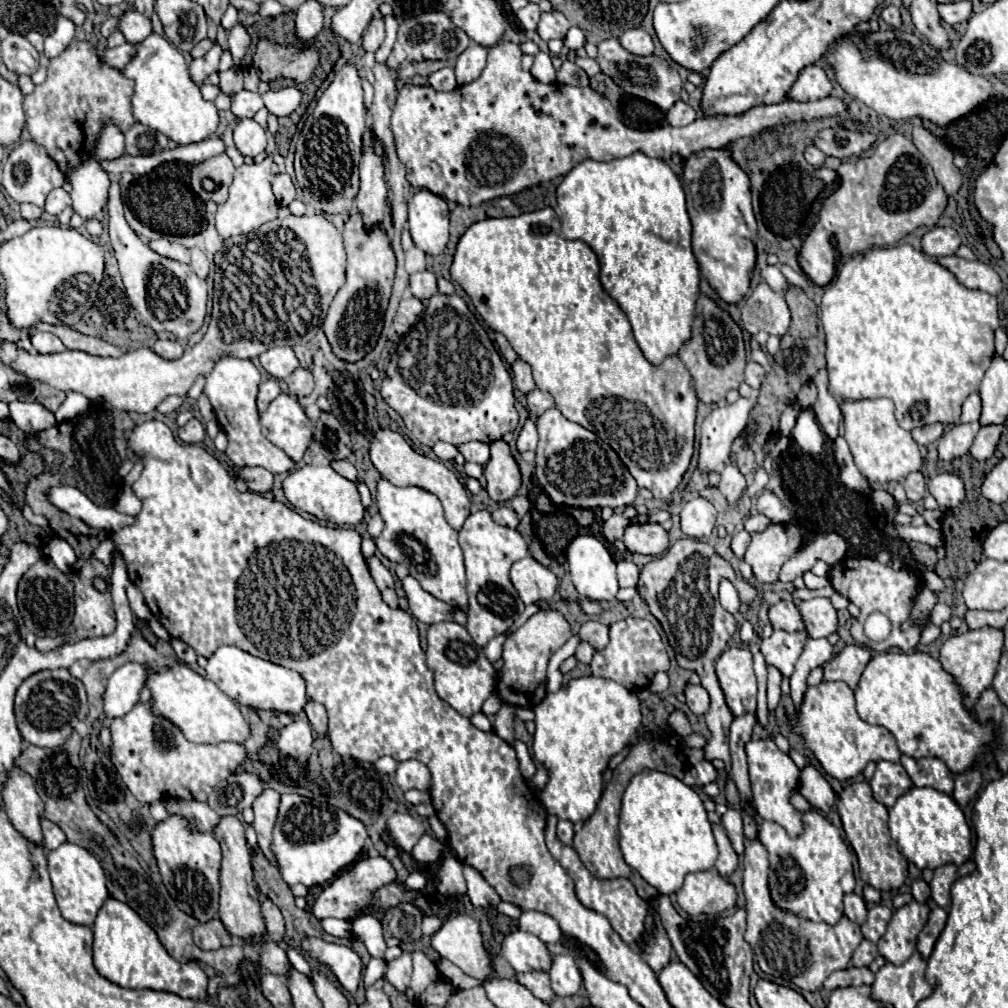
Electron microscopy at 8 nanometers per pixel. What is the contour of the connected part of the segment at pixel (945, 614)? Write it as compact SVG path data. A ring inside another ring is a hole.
M938 602L938 604L932 608L932 624L936 624L936 626L940 626L942 622L948 622L950 616L952 616L952 612L950 612L950 608L948 608L946 604L940 604L940 602Z

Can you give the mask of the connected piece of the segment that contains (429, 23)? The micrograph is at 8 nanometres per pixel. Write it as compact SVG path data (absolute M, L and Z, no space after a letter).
M426 12L416 18L408 18L398 28L398 40L388 56L388 68L398 68L404 62L420 60L456 60L470 44L470 38L454 26L454 22L444 12Z

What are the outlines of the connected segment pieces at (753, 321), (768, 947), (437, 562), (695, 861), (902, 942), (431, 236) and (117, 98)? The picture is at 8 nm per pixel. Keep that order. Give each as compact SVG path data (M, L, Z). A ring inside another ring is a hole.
M760 282L758 288L744 300L742 322L750 334L760 330L784 336L790 326L790 310L782 294L774 292L766 282Z
M744 838L744 892L746 892L746 910L748 914L748 930L746 940L754 950L754 958L762 972L778 984L798 986L800 990L822 990L824 980L834 970L848 968L850 956L856 946L862 942L860 926L846 916L830 926L824 922L798 920L798 916L784 912L774 906L770 898L770 890L766 884L768 874L768 852L760 844L760 840Z
M380 478L376 504L384 520L384 530L376 538L380 554L390 562L406 566L410 576L414 576L422 584L422 588L438 600L466 610L466 574L462 550L458 544L458 532L446 522L440 500L420 486L394 486L392 482Z
M658 770L636 774L622 796L620 848L624 860L660 894L678 892L686 874L710 870L718 856L712 824L696 790Z
M916 900L894 910L886 934L878 940L878 954L892 964L904 964L916 950L918 932L928 920L930 904L918 904Z
M418 190L408 204L408 226L414 244L430 254L438 256L448 244L448 206L446 200L428 192Z
M76 42L68 46L58 58L50 60L46 80L36 86L30 96L26 96L26 128L32 140L44 146L58 162L60 170L68 172L92 154L96 136L106 120L120 126L122 132L126 132L136 122L132 116L130 96L132 80L124 78L120 70L100 62L94 44Z

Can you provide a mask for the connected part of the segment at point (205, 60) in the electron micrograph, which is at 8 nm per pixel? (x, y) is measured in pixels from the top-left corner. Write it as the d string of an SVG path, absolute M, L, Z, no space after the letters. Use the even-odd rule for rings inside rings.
M214 44L214 46L206 52L206 56L192 60L192 64L188 66L188 72L190 72L190 78L192 78L192 82L194 82L196 86L202 86L204 78L206 78L210 72L218 72L220 54L222 54L220 44Z

